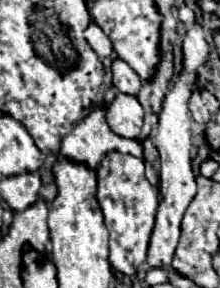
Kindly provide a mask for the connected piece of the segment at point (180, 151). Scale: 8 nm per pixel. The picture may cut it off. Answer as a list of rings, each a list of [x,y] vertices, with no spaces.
[[[180,77],[174,83],[172,93],[166,97],[166,101],[162,105],[160,131],[152,139],[158,149],[158,161],[160,161],[160,185],[158,187],[160,187],[160,193],[164,195],[164,199],[162,199],[158,213],[156,213],[156,227],[150,237],[150,245],[148,245],[146,269],[154,269],[154,267],[164,269],[164,271],[170,269],[174,249],[180,241],[182,215],[196,195],[196,181],[194,181],[194,173],[190,167],[190,153],[188,153],[192,149],[192,113],[186,105],[188,99],[190,99],[188,83],[184,81],[184,77]]]

